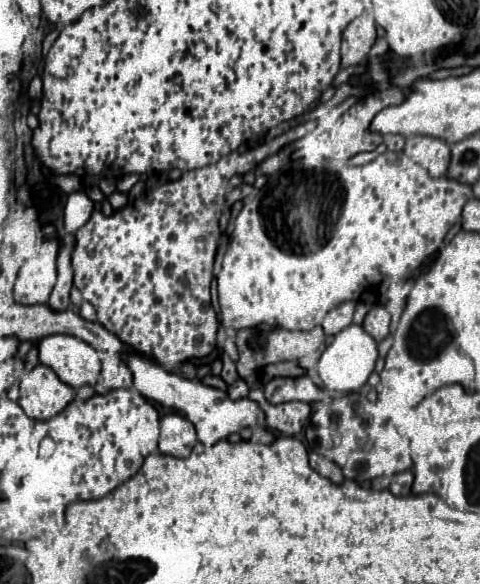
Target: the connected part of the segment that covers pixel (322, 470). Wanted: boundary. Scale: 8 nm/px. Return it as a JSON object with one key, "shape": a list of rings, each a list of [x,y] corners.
{"shape":[[[311,452],[311,454],[309,454],[309,464],[313,466],[313,470],[317,470],[321,476],[329,478],[331,482],[335,482],[335,484],[343,482],[341,468],[339,468],[335,462],[329,462],[327,458],[321,458],[321,454],[317,454],[317,452]]]}

